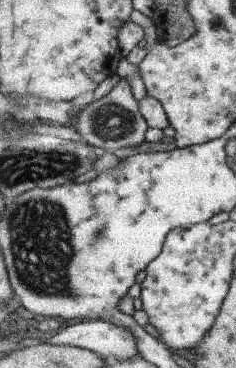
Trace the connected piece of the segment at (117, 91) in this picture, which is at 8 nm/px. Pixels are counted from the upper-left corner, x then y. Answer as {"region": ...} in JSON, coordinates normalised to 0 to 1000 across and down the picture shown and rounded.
{"region":[[[513,212],[458,258],[369,285],[347,299],[314,299],[309,345],[364,391],[441,402],[470,416],[508,402],[559,402],[619,386],[619,353],[631,340],[593,307],[589,277],[568,264],[559,234],[542,217]]]}

